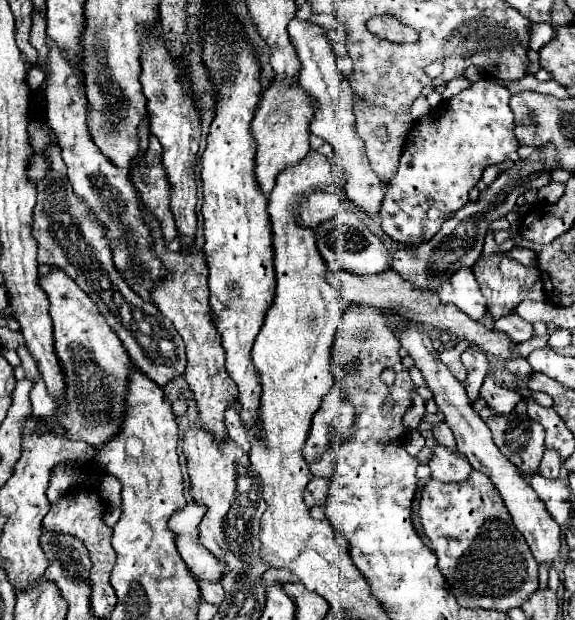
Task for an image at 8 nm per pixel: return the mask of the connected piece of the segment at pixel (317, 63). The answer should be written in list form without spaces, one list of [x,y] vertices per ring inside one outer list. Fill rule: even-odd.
[[[294,17],[288,23],[288,35],[296,49],[296,55],[302,63],[302,71],[298,75],[300,85],[318,101],[316,115],[310,123],[310,131],[324,141],[328,141],[333,148],[333,157],[329,158],[332,165],[334,184],[341,182],[343,176],[346,179],[346,197],[352,199],[358,207],[364,207],[364,211],[378,213],[380,199],[384,197],[384,185],[376,177],[376,173],[370,169],[364,141],[356,133],[356,117],[354,117],[354,91],[350,87],[350,81],[344,79],[338,71],[338,57],[332,47],[332,39],[328,37],[328,29],[322,25],[314,25],[312,21]]]

